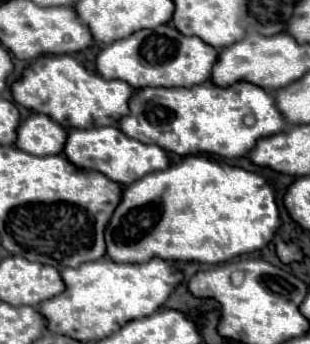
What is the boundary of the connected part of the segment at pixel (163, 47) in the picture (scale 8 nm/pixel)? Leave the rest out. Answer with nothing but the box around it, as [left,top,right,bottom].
[96,23,216,89]

